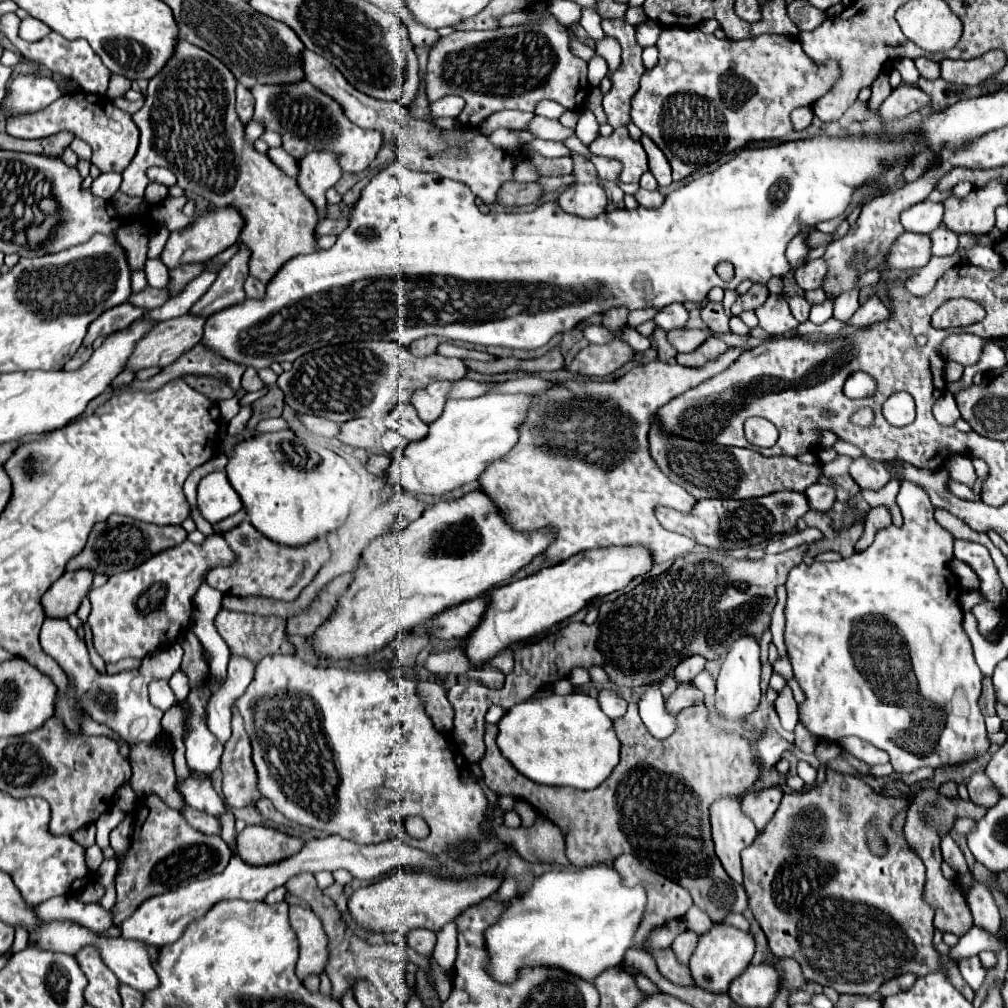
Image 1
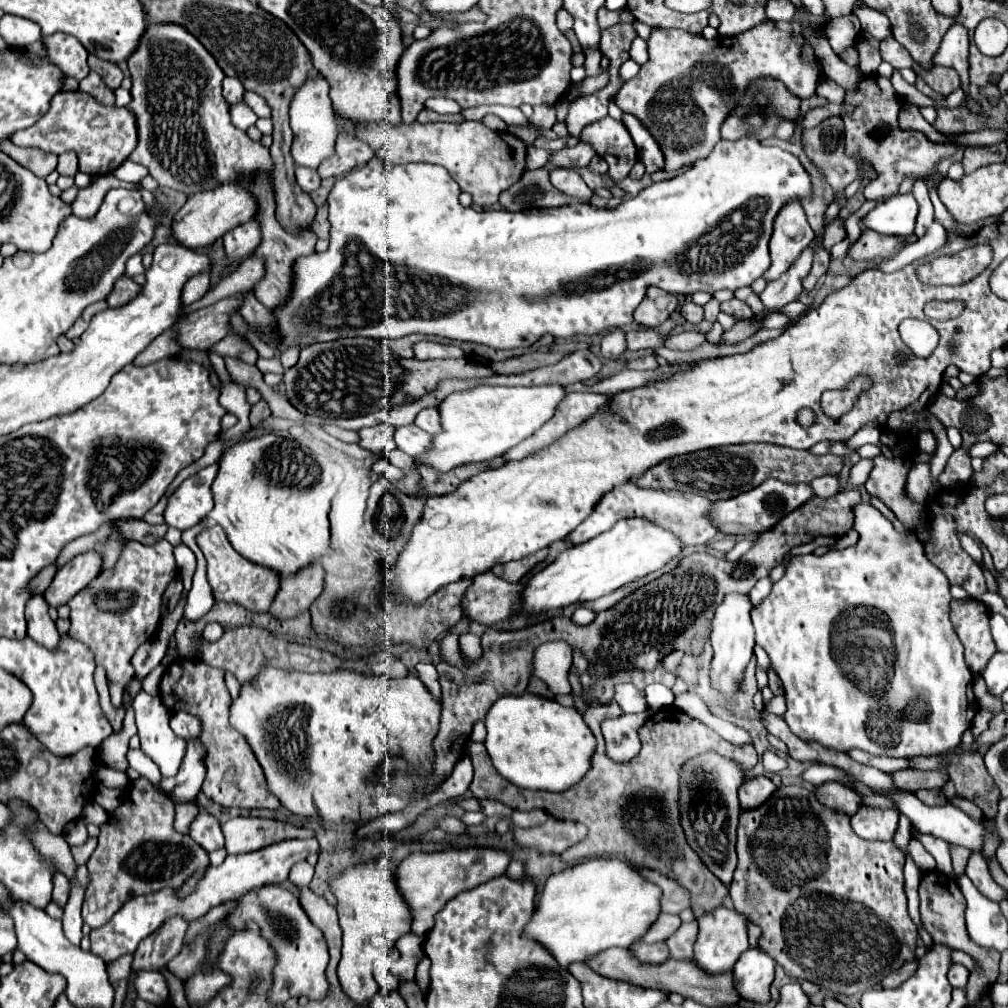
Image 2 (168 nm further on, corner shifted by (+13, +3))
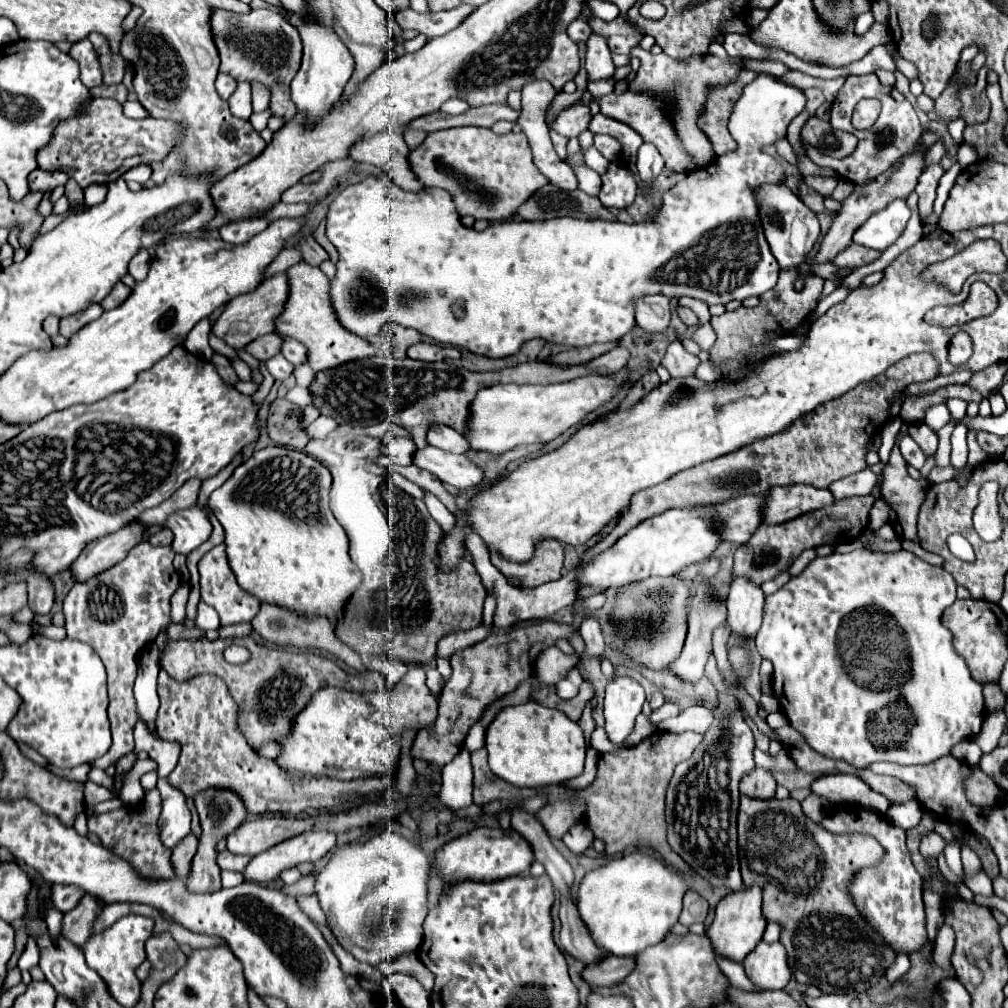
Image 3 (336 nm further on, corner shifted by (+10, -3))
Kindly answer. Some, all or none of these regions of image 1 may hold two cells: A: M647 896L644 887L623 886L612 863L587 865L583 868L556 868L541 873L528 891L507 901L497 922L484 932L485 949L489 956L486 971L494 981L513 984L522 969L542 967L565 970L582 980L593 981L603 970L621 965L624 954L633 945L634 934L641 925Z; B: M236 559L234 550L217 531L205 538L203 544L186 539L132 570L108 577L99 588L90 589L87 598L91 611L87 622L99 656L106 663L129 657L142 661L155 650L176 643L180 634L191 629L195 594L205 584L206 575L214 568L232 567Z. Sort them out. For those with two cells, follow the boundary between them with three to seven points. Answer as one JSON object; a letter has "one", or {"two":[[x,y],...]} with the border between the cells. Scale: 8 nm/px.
{"A":"one","B":"one"}

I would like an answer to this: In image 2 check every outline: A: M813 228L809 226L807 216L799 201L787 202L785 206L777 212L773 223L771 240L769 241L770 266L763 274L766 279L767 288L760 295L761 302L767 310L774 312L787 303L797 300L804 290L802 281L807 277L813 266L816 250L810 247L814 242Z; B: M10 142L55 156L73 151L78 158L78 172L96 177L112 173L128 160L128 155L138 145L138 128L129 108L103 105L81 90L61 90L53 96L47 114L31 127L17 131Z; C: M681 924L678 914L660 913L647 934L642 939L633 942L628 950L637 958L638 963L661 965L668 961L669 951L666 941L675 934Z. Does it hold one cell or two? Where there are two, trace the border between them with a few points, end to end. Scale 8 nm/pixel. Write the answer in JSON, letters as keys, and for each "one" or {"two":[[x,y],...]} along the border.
{"A":{"two":[[809,246],[797,256],[792,265],[783,274],[768,282]]},"B":"one","C":{"two":[[639,940],[647,943],[661,940],[665,942]]}}

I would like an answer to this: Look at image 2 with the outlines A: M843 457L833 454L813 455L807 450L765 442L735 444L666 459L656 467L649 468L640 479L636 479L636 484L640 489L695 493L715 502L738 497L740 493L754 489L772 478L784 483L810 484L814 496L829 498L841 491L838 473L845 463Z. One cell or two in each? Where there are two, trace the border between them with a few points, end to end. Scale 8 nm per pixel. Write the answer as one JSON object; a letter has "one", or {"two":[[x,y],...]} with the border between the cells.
{"A":{"two":[[837,474],[821,474],[810,484]]}}

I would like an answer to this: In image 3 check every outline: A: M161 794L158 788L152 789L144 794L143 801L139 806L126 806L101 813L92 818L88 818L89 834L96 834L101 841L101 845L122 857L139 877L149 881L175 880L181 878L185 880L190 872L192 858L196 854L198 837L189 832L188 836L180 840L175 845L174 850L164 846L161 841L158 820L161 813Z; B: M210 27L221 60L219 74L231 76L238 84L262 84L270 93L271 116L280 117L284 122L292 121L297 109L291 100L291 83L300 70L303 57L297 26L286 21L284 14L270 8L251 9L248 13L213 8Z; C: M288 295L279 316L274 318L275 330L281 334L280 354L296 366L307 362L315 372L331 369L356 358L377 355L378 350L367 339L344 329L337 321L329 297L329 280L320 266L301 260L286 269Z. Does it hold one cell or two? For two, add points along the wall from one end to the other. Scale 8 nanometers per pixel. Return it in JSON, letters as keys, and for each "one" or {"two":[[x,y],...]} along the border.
{"A":{"two":[[172,850],[171,864],[177,877]]},"B":"one","C":{"two":[[281,335],[292,336],[302,344],[306,350],[307,361]]}}

